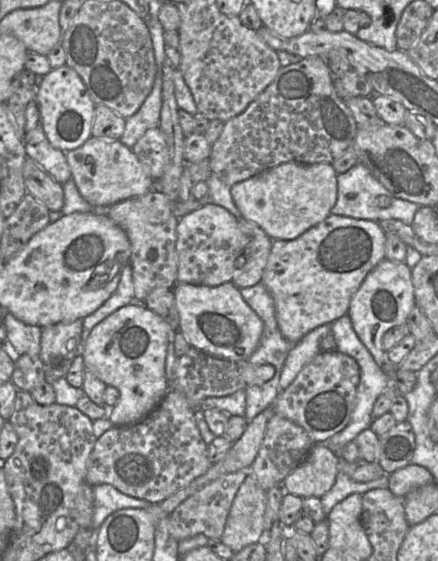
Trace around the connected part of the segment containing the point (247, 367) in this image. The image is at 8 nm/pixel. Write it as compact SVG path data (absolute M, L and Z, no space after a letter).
M192 347L184 355L178 357L169 382L169 390L183 394L190 407L197 410L205 398L225 397L250 386L262 385L269 381L274 373L275 368L270 364L255 365L247 360L223 359Z

